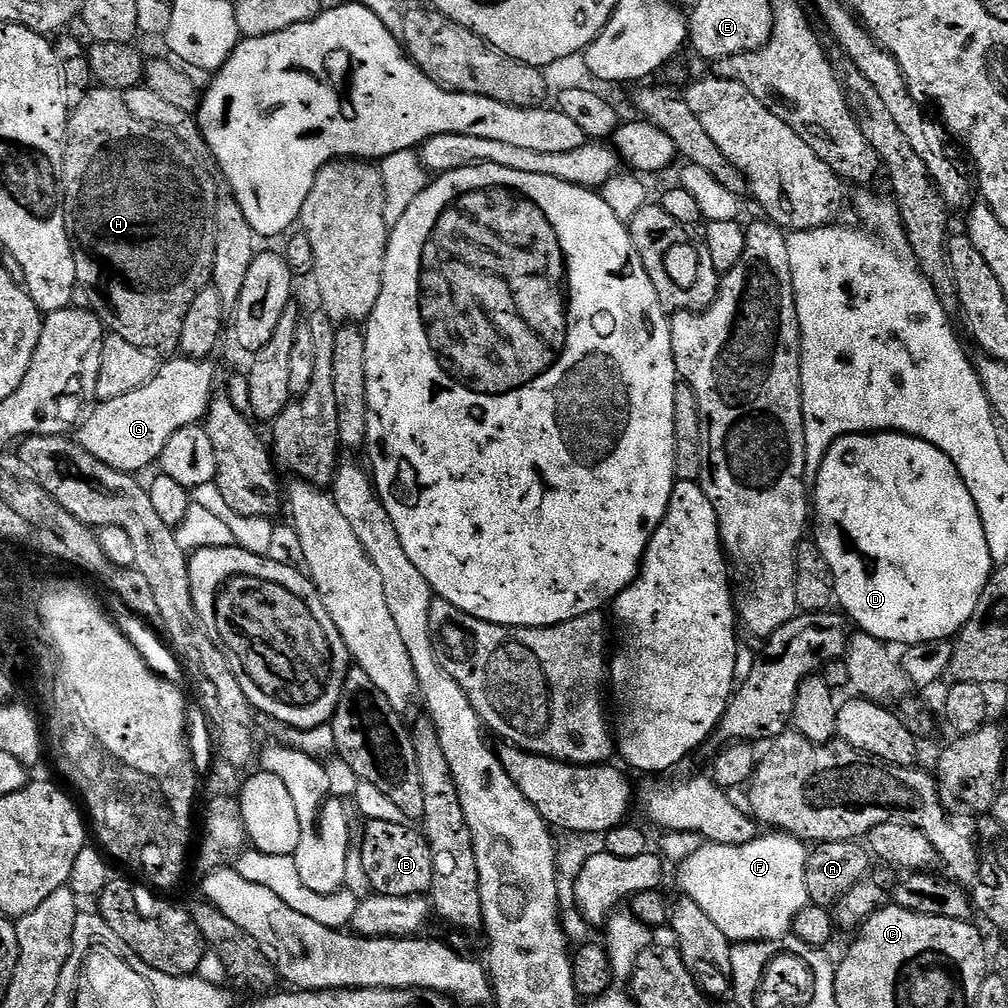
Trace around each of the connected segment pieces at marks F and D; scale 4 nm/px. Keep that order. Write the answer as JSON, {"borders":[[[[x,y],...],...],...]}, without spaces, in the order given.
{"borders":[[[[787,834],[757,835],[756,839],[739,844],[726,846],[725,844],[709,844],[705,842],[701,848],[694,850],[694,854],[679,861],[680,888],[685,897],[698,906],[709,916],[714,926],[726,934],[726,938],[733,942],[751,942],[754,940],[782,940],[792,931],[794,918],[798,910],[802,910],[810,903],[806,894],[806,862],[809,849],[805,841],[797,840],[795,836]]],[[[873,432],[858,436],[843,436],[842,439],[833,442],[824,456],[818,474],[814,477],[814,528],[815,524],[814,539],[832,571],[836,583],[836,600],[841,604],[839,607],[843,609],[851,623],[852,620],[856,623],[855,627],[859,631],[870,634],[889,646],[897,646],[896,644],[911,646],[955,637],[970,618],[970,614],[974,614],[982,590],[994,571],[990,546],[986,546],[986,530],[982,530],[982,518],[978,514],[978,506],[974,506],[970,490],[966,490],[962,474],[958,474],[954,462],[950,462],[950,458],[942,454],[938,446],[919,440],[917,436],[905,436],[903,432]]]]}

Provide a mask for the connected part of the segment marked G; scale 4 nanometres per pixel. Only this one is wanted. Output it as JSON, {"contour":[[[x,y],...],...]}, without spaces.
{"contour":[[[179,359],[172,360],[169,364],[161,363],[157,367],[156,377],[150,382],[146,382],[146,386],[142,386],[130,394],[122,394],[122,398],[97,403],[85,415],[78,428],[78,432],[80,431],[78,443],[84,447],[84,451],[94,454],[94,458],[98,458],[98,462],[106,462],[106,466],[110,466],[114,470],[140,474],[143,468],[148,468],[151,464],[153,467],[159,461],[166,442],[170,442],[170,438],[174,438],[174,434],[178,430],[199,425],[208,413],[208,403],[212,401],[214,395],[212,387],[216,384],[216,368],[208,360]]]}

